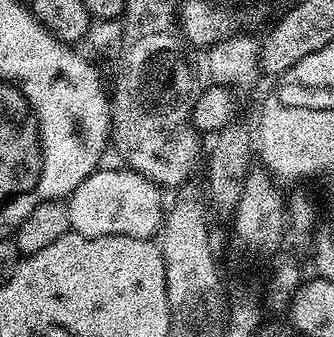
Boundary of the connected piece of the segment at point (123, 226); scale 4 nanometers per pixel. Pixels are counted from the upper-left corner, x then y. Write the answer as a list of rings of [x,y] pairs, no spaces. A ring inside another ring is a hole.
[[[96,169],[66,199],[70,227],[87,238],[98,236],[134,236],[152,238],[161,229],[166,202],[160,199],[161,187],[133,170],[102,171]]]

